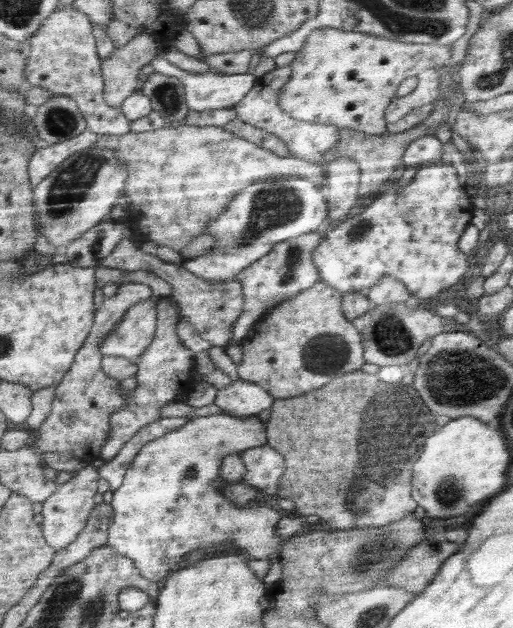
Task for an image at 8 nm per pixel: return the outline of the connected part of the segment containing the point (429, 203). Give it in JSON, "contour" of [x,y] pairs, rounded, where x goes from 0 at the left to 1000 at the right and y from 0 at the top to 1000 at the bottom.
{"contour":[[[848,217],[823,218],[799,228],[780,261],[791,264],[791,269],[817,268],[799,291],[791,296],[768,295],[745,314],[733,314],[721,328],[696,333],[688,342],[632,368],[632,381],[610,404],[626,438],[622,449],[632,449],[674,470],[682,463],[708,465],[713,459],[729,455],[729,449],[743,441],[768,441],[789,451],[797,467],[811,478],[852,475],[858,460],[869,460],[904,441],[916,422],[912,409],[893,400],[893,381],[916,355],[920,323],[912,307],[904,304],[904,295],[897,295],[889,271],[877,263],[854,258],[862,231]]]}

